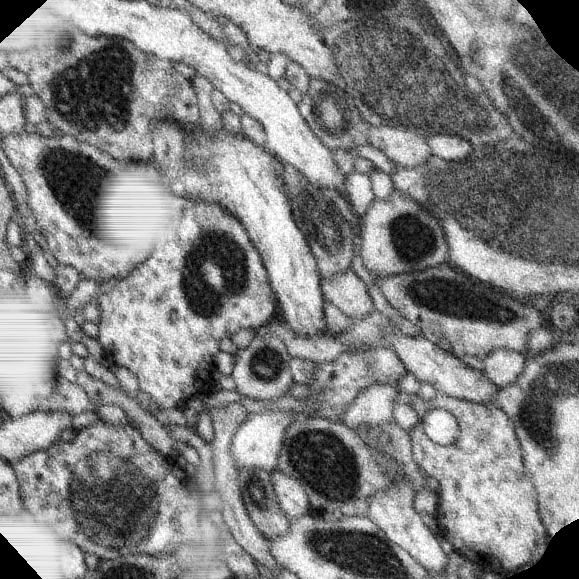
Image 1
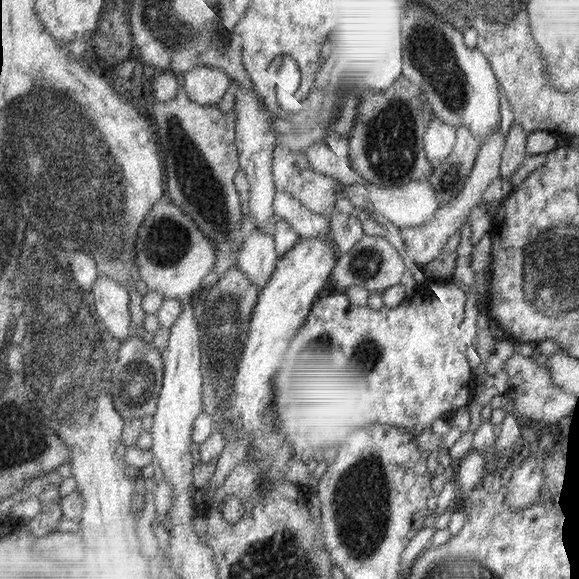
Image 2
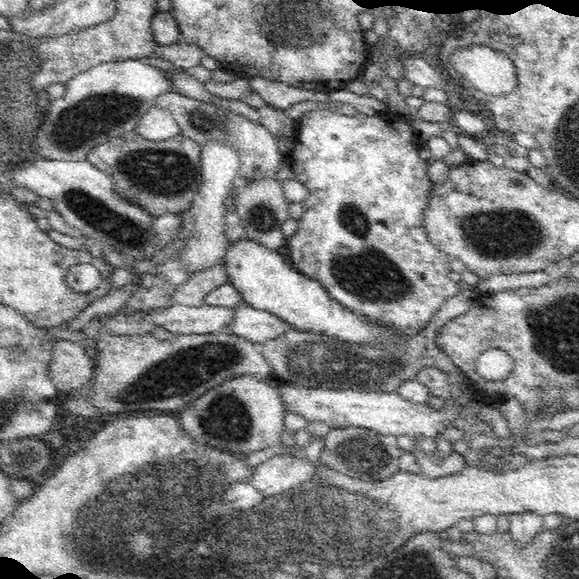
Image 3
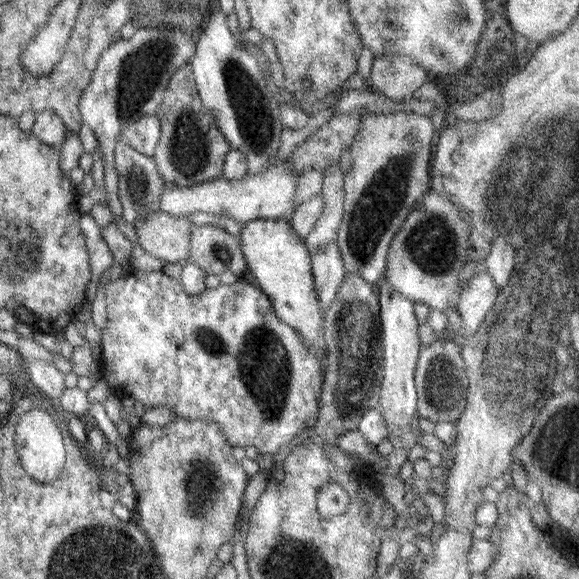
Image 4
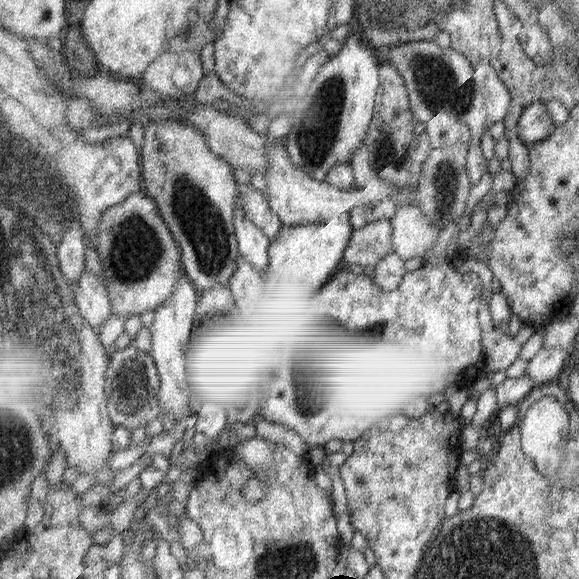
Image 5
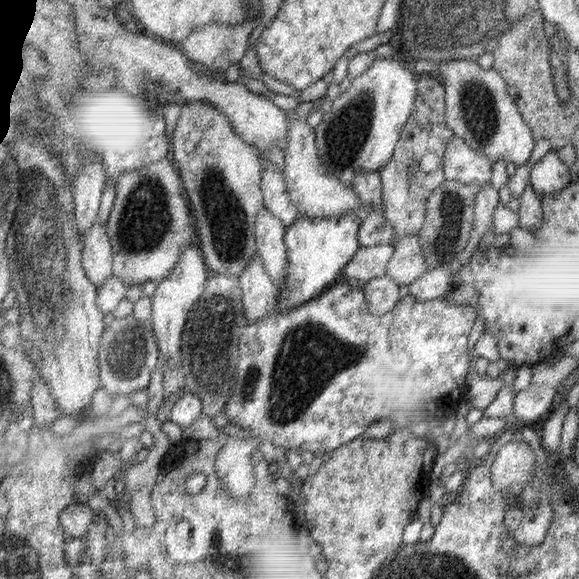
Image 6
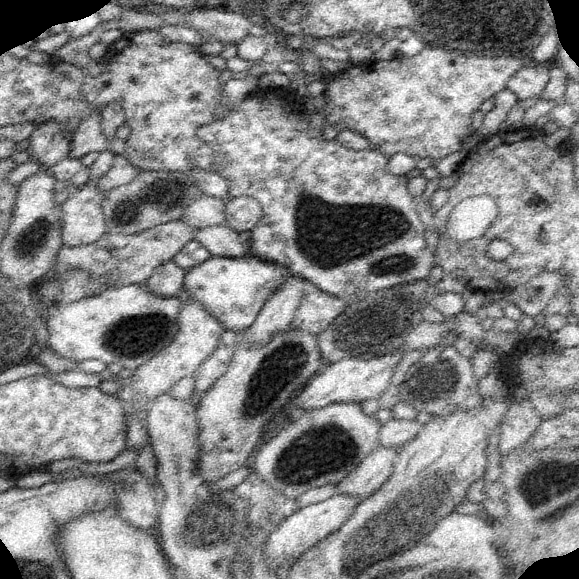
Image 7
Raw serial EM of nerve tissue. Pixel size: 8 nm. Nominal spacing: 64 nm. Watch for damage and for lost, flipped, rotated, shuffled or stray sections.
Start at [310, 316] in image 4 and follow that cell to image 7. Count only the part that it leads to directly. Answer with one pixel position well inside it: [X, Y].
[232, 289]

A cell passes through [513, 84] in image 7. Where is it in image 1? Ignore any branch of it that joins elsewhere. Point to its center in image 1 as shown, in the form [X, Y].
[7, 118]

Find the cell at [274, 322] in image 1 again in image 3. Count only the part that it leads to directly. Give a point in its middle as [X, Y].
[194, 292]

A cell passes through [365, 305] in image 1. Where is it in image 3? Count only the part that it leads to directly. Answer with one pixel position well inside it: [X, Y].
[257, 323]

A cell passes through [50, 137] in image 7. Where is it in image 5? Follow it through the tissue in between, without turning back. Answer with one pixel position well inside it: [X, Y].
[536, 127]

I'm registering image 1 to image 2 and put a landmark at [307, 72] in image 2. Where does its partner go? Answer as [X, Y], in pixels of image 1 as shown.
[429, 449]

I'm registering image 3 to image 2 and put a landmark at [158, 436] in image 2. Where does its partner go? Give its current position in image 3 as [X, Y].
[421, 434]

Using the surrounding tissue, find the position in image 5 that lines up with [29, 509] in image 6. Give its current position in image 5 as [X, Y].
[60, 553]

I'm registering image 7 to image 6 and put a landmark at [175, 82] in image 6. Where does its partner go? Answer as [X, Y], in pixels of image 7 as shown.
[190, 504]

